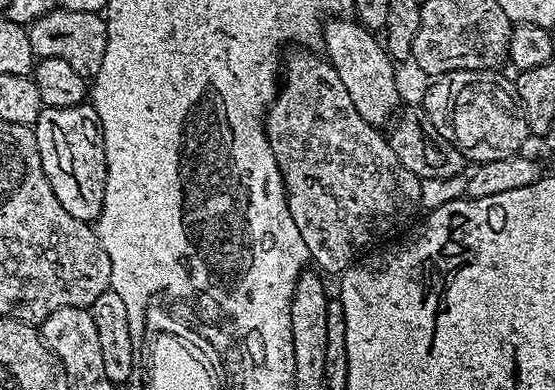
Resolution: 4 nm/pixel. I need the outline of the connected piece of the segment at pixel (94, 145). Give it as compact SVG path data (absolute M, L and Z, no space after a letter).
M90 103L56 109L45 107L33 128L37 151L41 155L41 167L61 207L65 207L65 211L69 211L73 219L98 222L105 199L107 164L103 129L99 125L95 108Z

